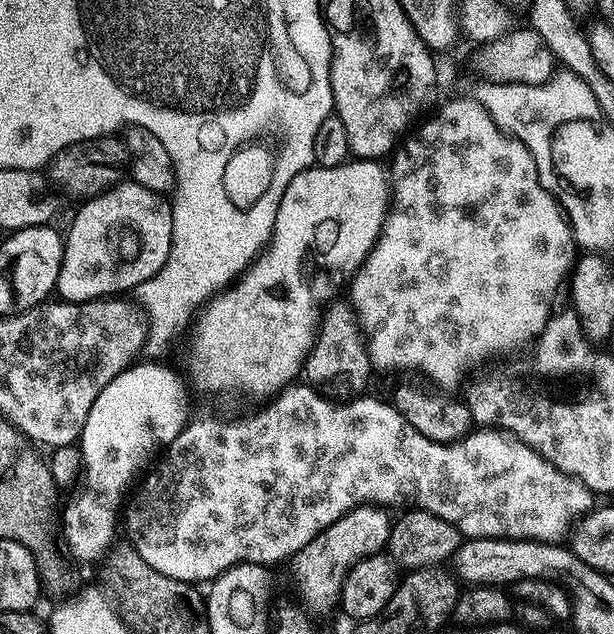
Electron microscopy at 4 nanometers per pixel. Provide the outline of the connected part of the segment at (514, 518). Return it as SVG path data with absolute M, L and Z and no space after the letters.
M297 382L292 386L284 389L274 399L267 408L263 409L262 412L257 413L255 416L249 416L246 420L233 420L227 422L225 420L193 420L190 419L186 423L185 427L182 429L180 434L167 447L164 449L163 455L152 465L151 470L144 473L143 478L145 481L141 484L141 492L137 492L133 496L133 501L126 506L125 512L123 508L123 524L125 520L125 528L129 531L129 536L127 536L128 543L132 544L133 548L140 554L143 558L143 562L147 562L147 566L151 566L155 570L159 570L159 574L167 574L167 578L175 578L176 580L184 580L186 582L198 582L197 580L205 580L204 582L212 582L217 579L218 576L223 575L228 568L233 568L236 564L263 564L266 566L274 566L280 560L288 561L293 557L296 552L303 550L303 546L307 546L307 542L311 542L311 538L315 538L319 533L324 530L327 526L331 526L331 522L335 522L339 517L341 517L344 512L349 512L352 508L360 508L362 505L372 505L372 506L390 506L389 504L405 504L401 506L412 506L414 509L430 512L435 514L439 518L443 518L443 522L451 522L455 525L457 529L461 531L462 537L478 540L479 538L495 538L496 540L538 540L543 544L561 544L562 541L573 532L575 525L582 517L588 516L590 512L593 511L595 507L595 493L592 492L587 486L583 486L583 482L579 482L574 479L573 476L568 476L560 472L555 465L551 462L547 462L538 454L535 450L531 450L523 442L514 440L508 435L502 434L497 430L485 430L489 432L480 432L480 430L475 430L471 432L464 440L459 440L455 444L440 444L439 442L431 442L431 438L423 438L423 434L419 434L419 430L415 430L415 426L411 426L411 422L407 422L407 418L403 418L403 414L398 412L396 408L393 407L392 403L386 402L385 404L381 400L372 400L372 395L366 394L361 397L360 400L351 400L348 402L337 403L332 400L326 400L320 392L317 392L313 388L310 388L308 383Z

